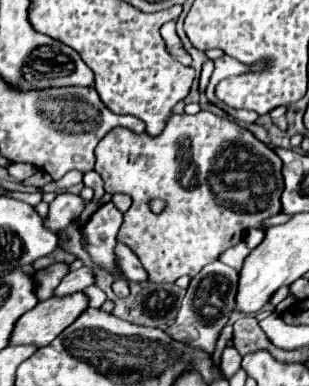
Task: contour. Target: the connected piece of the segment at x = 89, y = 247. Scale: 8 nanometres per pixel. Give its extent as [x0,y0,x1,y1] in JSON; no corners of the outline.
[82,204,122,274]

